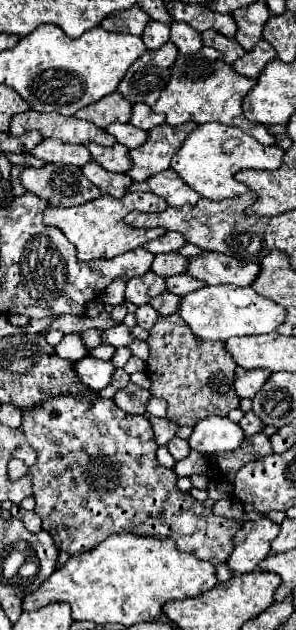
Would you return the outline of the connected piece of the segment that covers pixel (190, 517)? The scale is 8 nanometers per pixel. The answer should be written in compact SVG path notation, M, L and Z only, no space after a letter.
M61 394L61 396L51 396L47 400L43 400L39 406L33 406L33 408L23 408L23 432L27 436L27 442L35 448L37 452L37 464L31 466L31 478L33 478L33 496L37 500L37 506L35 506L35 512L41 516L43 520L43 528L53 536L55 544L59 546L59 550L65 550L69 552L71 556L77 556L77 554L83 554L85 550L91 550L95 548L101 540L105 540L107 536L111 534L117 534L117 532L135 532L135 534L145 534L145 536L159 536L159 538L173 538L177 542L177 548L181 552L189 552L201 560L207 560L211 564L221 564L225 562L225 558L231 554L231 542L233 542L233 534L239 530L239 522L235 520L227 520L227 518L221 518L221 516L215 516L209 508L205 508L201 502L197 502L189 492L181 492L175 488L175 482L177 482L177 476L173 474L171 468L165 468L157 462L155 458L155 452L157 452L157 444L155 444L155 438L153 438L153 428L151 428L151 422L145 418L145 416L139 416L139 414L125 414L123 410L117 408L117 404L113 404L111 400L107 398L101 398L101 396L87 396L87 394Z

